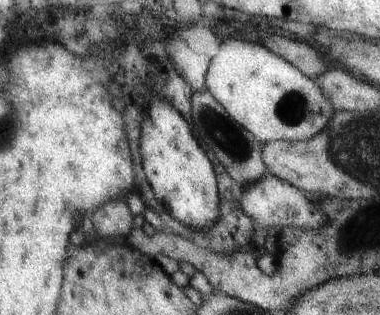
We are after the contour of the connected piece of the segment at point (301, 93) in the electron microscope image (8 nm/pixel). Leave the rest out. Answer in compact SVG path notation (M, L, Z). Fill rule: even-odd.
M225 39L223 47L219 45L217 55L209 61L209 69L203 83L206 90L215 98L215 101L219 102L219 105L223 106L235 123L265 144L277 140L297 142L311 139L317 131L325 127L325 123L335 111L331 101L321 93L321 88L317 87L313 78L303 75L301 71L289 65L279 55L271 53L269 49L257 43L249 43L249 41Z

